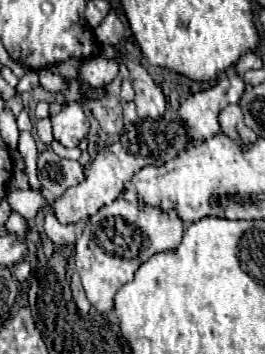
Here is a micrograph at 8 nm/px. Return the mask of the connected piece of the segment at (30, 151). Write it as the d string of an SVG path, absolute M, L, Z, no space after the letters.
M20 132L20 142L18 142L18 152L22 154L24 162L26 162L26 174L32 189L41 189L40 180L36 176L36 160L38 160L38 152L36 152L36 144L30 132Z

